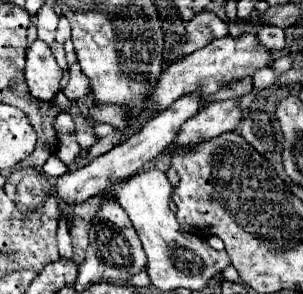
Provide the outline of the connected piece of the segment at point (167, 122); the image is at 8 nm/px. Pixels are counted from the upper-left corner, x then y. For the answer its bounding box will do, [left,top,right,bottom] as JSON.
[56,92,202,204]

